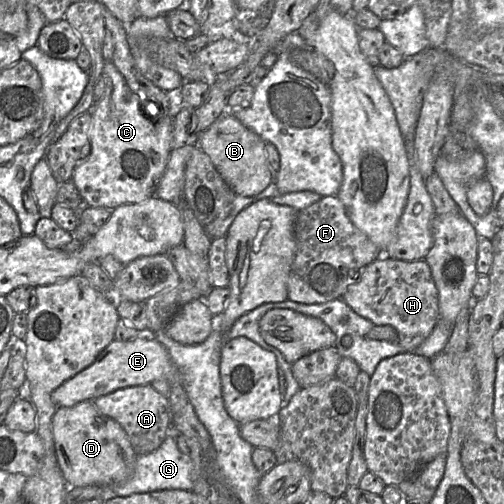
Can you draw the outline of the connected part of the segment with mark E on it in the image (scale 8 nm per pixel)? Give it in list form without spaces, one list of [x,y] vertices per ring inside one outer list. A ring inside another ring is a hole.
[[[141,334],[129,341],[114,339],[90,366],[66,380],[51,397],[57,407],[72,407],[122,388],[151,384],[157,379],[178,380],[178,373],[165,347],[150,335]]]

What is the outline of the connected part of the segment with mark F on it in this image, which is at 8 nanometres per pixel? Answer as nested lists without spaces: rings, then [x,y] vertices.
[[[324,196],[297,212],[294,221],[296,250],[287,280],[288,300],[303,304],[322,304],[341,299],[349,285],[356,283],[362,269],[383,255],[368,236],[349,219],[345,206],[335,196]]]

